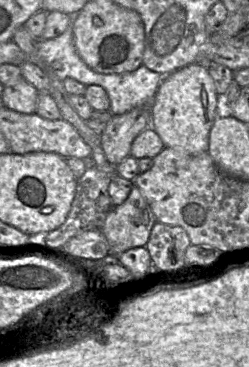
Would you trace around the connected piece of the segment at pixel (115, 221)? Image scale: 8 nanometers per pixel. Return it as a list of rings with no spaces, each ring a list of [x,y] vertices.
[[[133,185],[127,199],[112,207],[100,230],[109,244],[109,258],[136,247],[145,247],[156,223],[146,199]]]

